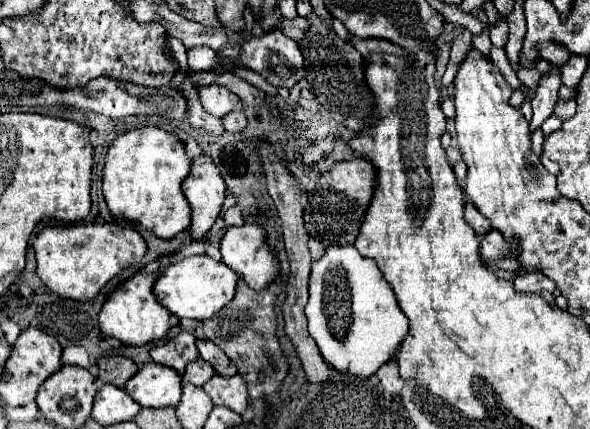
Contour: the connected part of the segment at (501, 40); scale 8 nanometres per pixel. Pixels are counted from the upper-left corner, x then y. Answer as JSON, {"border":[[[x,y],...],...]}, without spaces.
{"border":[[[496,23],[491,26],[490,40],[494,46],[498,48],[504,48],[508,40],[508,35],[509,27],[507,23]]]}

